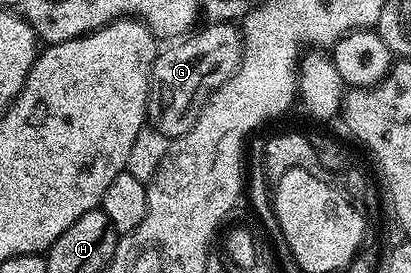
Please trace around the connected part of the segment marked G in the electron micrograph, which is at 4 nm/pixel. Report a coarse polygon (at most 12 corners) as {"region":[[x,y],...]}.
{"region":[[215,21],[167,44],[146,115],[169,139],[193,129],[238,70],[237,24]]}

